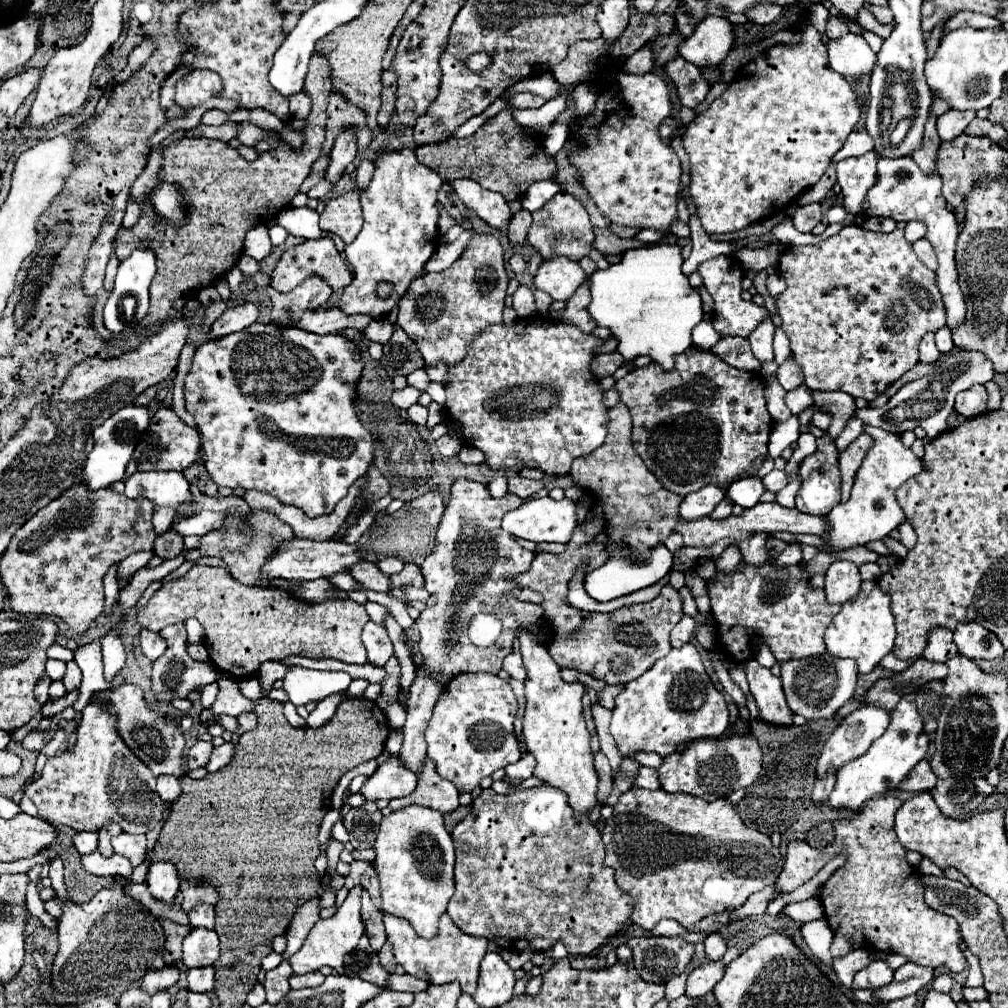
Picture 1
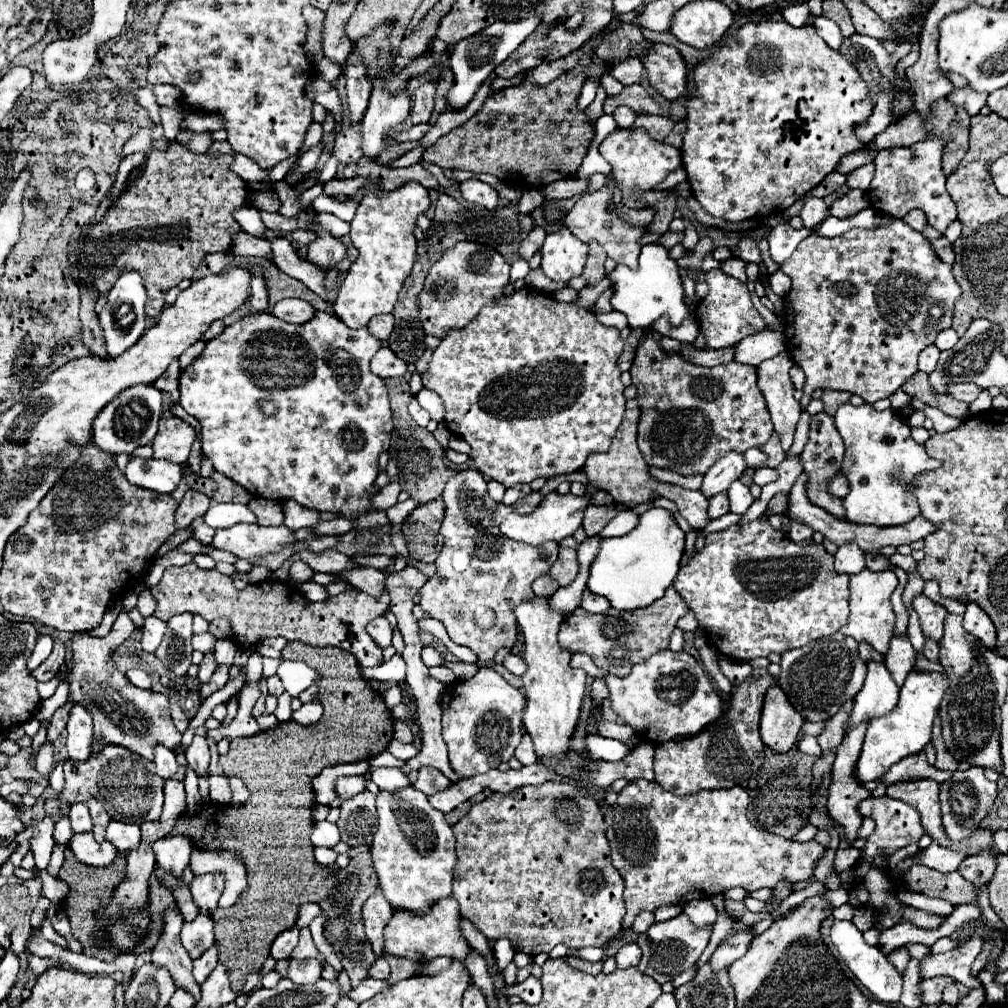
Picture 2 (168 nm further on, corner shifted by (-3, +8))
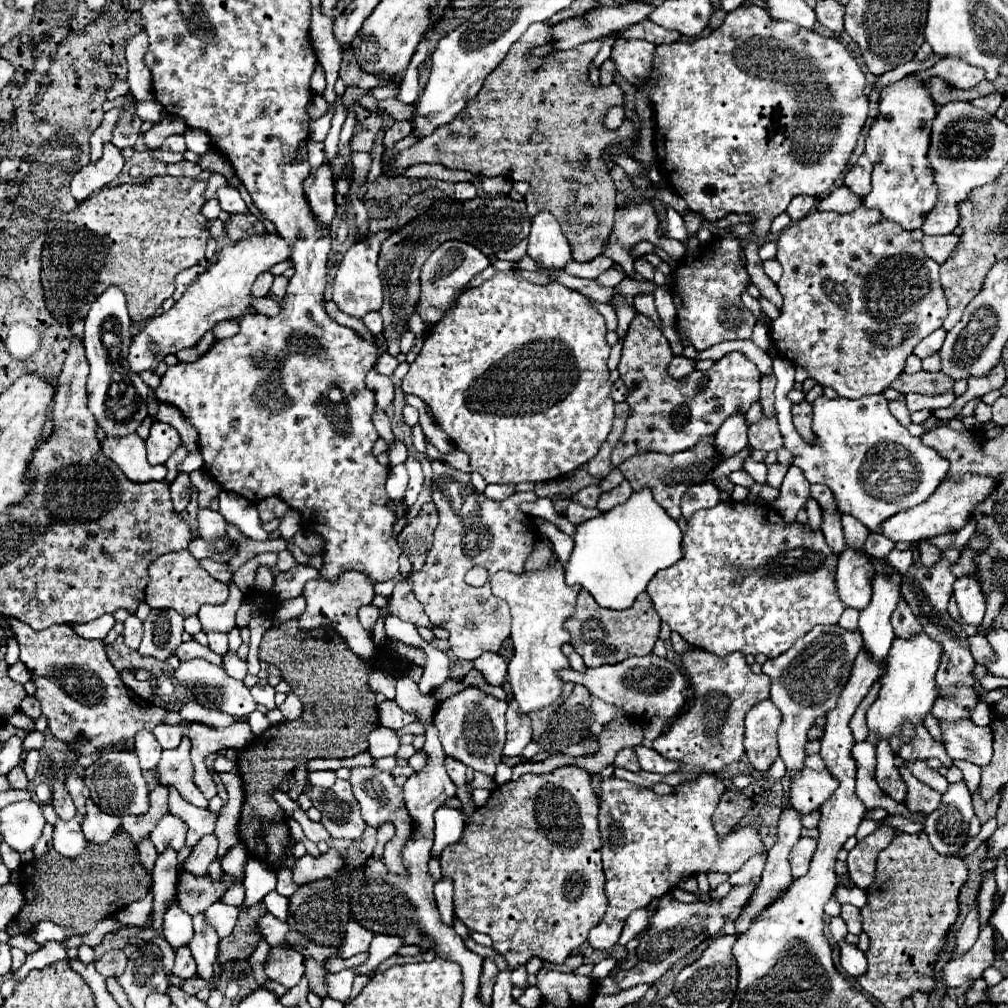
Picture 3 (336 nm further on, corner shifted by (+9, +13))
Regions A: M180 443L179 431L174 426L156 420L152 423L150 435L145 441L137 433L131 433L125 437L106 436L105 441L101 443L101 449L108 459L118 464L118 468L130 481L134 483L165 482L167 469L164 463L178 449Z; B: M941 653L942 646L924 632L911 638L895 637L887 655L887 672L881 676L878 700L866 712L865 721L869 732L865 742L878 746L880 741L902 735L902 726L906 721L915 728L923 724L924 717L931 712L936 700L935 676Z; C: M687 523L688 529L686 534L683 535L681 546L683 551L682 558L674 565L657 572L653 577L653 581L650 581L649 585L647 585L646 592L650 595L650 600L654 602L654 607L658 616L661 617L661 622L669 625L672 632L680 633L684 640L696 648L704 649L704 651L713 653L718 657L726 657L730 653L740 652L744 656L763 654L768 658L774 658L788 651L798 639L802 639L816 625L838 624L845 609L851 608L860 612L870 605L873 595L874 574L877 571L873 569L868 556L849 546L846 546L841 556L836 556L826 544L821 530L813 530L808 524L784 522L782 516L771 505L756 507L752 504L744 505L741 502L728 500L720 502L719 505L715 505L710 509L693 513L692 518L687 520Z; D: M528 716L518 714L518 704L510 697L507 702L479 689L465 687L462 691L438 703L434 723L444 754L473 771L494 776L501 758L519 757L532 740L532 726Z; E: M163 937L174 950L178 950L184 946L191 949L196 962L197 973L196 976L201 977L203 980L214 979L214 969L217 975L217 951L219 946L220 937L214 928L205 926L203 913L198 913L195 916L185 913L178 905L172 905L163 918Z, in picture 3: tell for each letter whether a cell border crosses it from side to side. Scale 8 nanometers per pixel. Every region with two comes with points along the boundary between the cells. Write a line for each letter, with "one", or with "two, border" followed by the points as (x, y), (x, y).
A: two, border (145, 441), (146, 459), (152, 464), (163, 464)
B: one
C: two, border (839, 556), (836, 562), (834, 583), (837, 596), (847, 607)
D: two, border (508, 702), (505, 710), (506, 738), (503, 744), (503, 754)
E: two, border (193, 916), (192, 928), (194, 934), (187, 945)

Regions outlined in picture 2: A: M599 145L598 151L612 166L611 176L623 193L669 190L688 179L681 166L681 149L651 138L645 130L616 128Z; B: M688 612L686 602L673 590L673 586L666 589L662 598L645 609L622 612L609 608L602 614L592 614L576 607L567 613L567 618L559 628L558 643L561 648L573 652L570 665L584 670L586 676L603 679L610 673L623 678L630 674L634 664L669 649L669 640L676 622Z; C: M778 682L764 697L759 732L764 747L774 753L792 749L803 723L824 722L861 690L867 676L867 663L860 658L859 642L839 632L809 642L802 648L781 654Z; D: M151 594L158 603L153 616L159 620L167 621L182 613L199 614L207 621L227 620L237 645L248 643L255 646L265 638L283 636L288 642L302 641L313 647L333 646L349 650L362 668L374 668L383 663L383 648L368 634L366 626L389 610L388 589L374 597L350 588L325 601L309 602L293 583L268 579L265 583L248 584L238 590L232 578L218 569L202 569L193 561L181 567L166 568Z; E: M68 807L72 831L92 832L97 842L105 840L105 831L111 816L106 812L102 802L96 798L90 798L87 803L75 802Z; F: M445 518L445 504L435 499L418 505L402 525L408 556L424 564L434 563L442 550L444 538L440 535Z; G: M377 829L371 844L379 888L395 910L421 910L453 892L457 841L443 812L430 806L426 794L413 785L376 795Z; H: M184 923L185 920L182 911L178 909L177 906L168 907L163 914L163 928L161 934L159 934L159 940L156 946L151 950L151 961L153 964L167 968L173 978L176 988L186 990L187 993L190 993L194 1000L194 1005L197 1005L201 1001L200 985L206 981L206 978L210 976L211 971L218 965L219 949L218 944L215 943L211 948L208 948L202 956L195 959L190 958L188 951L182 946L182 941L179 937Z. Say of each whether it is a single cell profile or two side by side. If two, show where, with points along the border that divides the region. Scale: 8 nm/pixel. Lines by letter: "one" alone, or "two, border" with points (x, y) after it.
A: two, border (681, 166), (670, 172), (655, 188)
B: two, border (573, 654), (576, 652), (585, 653), (607, 672)
C: two, border (776, 684), (782, 690), (789, 703), (805, 720)
D: one
E: two, border (87, 803), (92, 823), (91, 831)
F: one
G: one
H: two, border (193, 959), (192, 975), (199, 985)

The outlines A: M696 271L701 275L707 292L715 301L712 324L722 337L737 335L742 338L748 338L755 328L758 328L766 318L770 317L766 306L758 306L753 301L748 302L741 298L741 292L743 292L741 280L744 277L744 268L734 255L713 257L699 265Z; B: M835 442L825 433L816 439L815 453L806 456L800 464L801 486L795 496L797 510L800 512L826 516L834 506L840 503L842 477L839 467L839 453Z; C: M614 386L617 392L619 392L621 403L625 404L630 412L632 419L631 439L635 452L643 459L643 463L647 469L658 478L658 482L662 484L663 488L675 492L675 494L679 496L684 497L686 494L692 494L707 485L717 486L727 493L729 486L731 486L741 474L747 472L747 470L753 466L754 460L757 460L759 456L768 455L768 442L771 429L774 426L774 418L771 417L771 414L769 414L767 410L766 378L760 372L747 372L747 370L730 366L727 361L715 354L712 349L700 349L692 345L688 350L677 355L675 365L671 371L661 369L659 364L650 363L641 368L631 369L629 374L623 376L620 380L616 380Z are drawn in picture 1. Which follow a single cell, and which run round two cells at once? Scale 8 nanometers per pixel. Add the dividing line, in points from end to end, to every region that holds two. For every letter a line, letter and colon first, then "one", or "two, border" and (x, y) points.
A: one
B: one
C: one

